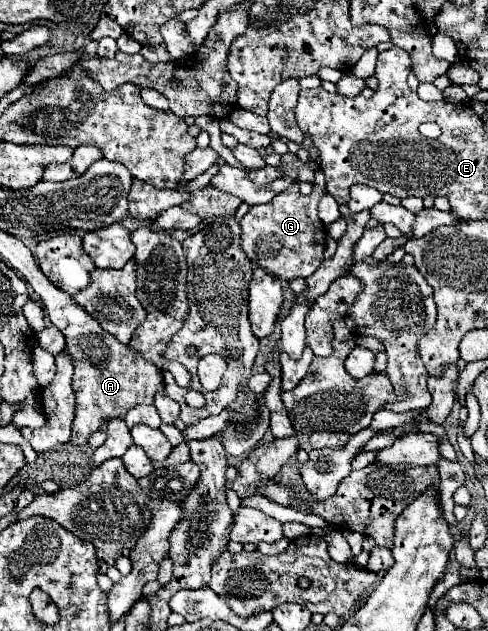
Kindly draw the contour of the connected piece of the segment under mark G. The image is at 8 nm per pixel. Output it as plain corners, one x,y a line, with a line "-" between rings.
318,171
314,181
314,191
302,195
298,181
294,181
286,191
276,195
266,205
252,205
242,219
242,249
252,263
264,267
278,279
310,277
322,263
322,253
326,249
326,225
318,219
318,203
326,191
324,175

